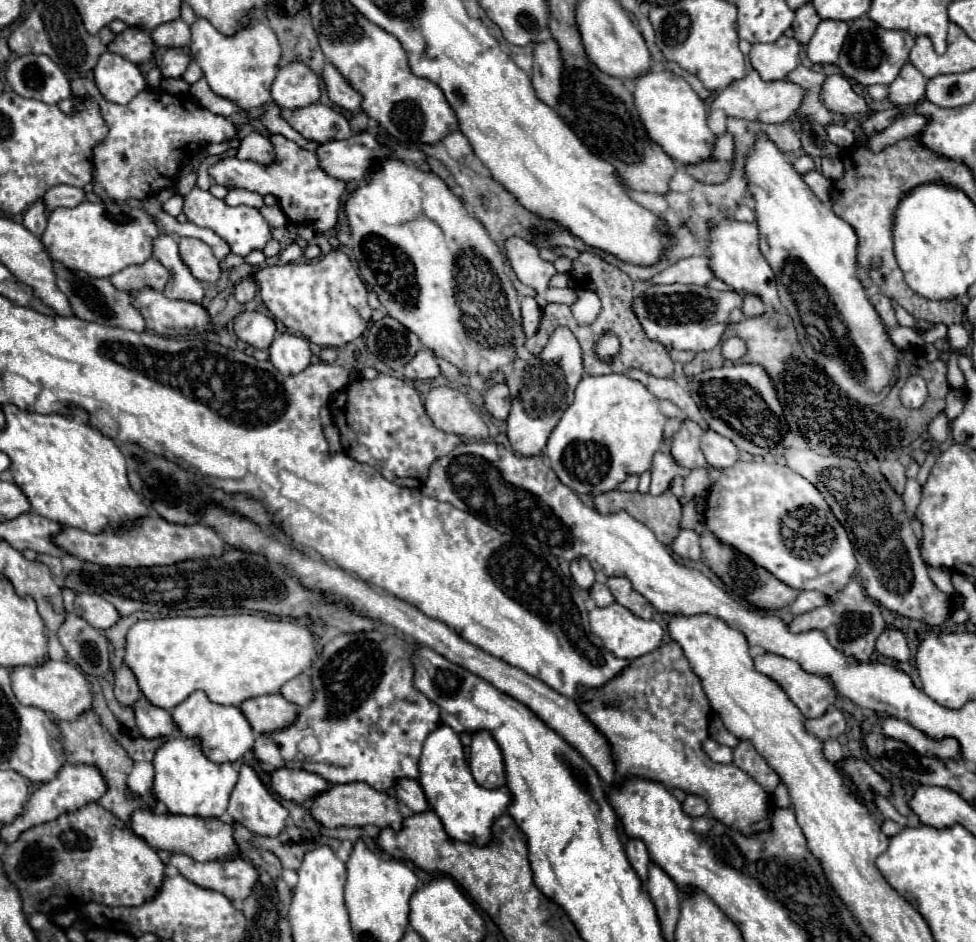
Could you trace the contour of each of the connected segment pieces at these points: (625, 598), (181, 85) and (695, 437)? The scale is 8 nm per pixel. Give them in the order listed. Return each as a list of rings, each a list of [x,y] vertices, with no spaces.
[[[608,577],[604,583],[614,593],[614,599],[620,605],[624,605],[626,609],[630,609],[634,615],[638,615],[642,619],[652,619],[652,607],[638,591],[632,589],[628,577]]]
[[[162,79],[162,89],[172,95],[186,95],[188,87],[190,85],[184,79]]]
[[[684,419],[680,431],[672,439],[672,455],[678,465],[688,469],[708,467],[708,461],[704,459],[704,453],[700,449],[702,429],[692,419]]]

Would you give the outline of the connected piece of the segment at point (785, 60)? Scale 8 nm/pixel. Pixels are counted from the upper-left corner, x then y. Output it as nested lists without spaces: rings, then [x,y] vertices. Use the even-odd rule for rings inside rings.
[[[782,35],[774,43],[754,43],[750,49],[750,63],[762,81],[780,81],[798,67],[798,53],[800,43]]]

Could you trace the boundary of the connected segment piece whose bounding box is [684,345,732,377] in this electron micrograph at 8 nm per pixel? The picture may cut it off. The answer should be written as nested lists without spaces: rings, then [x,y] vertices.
[[[720,345],[714,347],[712,351],[704,351],[704,353],[696,353],[696,357],[684,365],[684,375],[692,377],[694,373],[700,373],[702,369],[710,369],[710,367],[722,367],[722,365],[732,365],[732,361],[726,361],[720,353]]]

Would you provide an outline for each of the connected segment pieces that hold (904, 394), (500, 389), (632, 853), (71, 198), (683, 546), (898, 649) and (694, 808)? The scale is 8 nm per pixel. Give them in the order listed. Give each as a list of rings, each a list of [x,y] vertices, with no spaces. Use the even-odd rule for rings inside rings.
[[[918,375],[908,377],[906,385],[904,385],[902,391],[900,391],[902,403],[904,403],[906,407],[916,409],[916,407],[918,407],[918,401],[922,401],[922,391],[924,391],[924,387],[926,387],[926,385],[924,385],[924,379],[922,379],[922,377],[918,377]]]
[[[496,383],[492,389],[486,391],[486,409],[494,415],[494,419],[498,421],[506,421],[508,419],[508,411],[512,405],[508,405],[508,387],[504,383]]]
[[[630,839],[628,845],[626,845],[626,855],[630,857],[630,865],[638,873],[640,881],[646,885],[646,881],[648,881],[648,865],[650,865],[646,845],[640,839]]]
[[[56,185],[46,191],[42,201],[46,211],[54,211],[56,207],[76,207],[80,201],[84,201],[84,191],[72,185]]]
[[[682,529],[680,535],[672,543],[672,551],[678,557],[682,557],[682,559],[698,561],[702,557],[702,551],[700,551],[700,535],[696,535],[694,531]]]
[[[888,627],[876,641],[876,651],[888,659],[894,661],[908,661],[910,657],[910,649],[906,643],[906,637],[902,631],[898,631],[896,627]]]
[[[686,795],[684,803],[682,803],[682,809],[690,817],[700,817],[700,815],[708,813],[708,803],[698,795]]]

